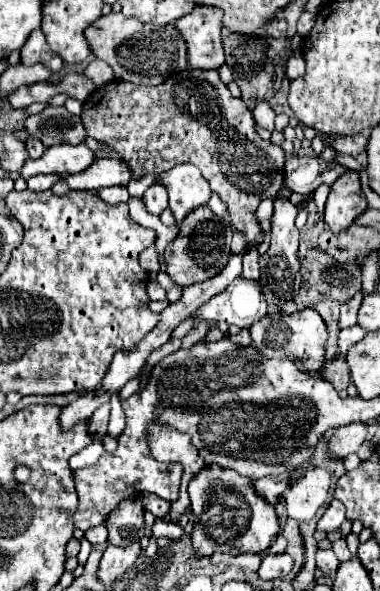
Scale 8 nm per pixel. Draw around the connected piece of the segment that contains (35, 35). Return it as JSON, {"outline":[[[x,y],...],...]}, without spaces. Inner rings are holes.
{"outline":[[[41,29],[33,31],[31,37],[27,39],[27,43],[21,47],[21,63],[23,65],[43,63],[53,73],[61,71],[61,67],[63,67],[63,61],[59,59],[59,55],[53,55],[53,51],[49,51],[49,45],[45,43],[45,35],[41,33]]]}

